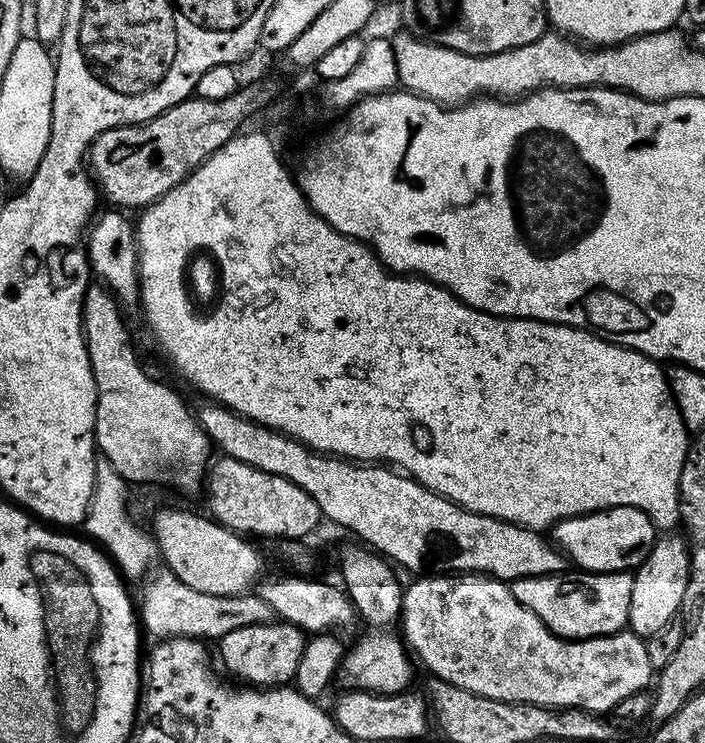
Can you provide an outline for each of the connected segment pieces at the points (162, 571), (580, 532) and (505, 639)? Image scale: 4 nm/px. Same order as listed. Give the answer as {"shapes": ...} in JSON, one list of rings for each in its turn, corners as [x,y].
{"shapes":[[[[166,566],[153,567],[147,573],[143,584],[144,597],[138,600],[138,620],[147,635],[149,632],[150,635],[156,636],[152,638],[190,636],[193,640],[216,642],[220,637],[232,630],[238,630],[239,627],[270,623],[277,619],[275,610],[257,594],[238,596],[202,594],[202,590],[194,590],[194,586],[186,586],[186,582],[177,580]]],[[[618,506],[560,520],[552,525],[550,536],[555,547],[571,563],[573,560],[577,569],[586,572],[632,572],[648,557],[648,551],[658,539],[658,530],[642,510],[634,506]]],[[[424,574],[416,579],[403,589],[398,628],[409,653],[419,663],[421,660],[435,679],[503,703],[578,708],[595,714],[611,713],[622,698],[645,691],[653,683],[654,670],[646,655],[646,643],[631,630],[612,636],[592,636],[589,640],[564,640],[555,636],[534,610],[526,610],[505,581],[494,576]]]]}

